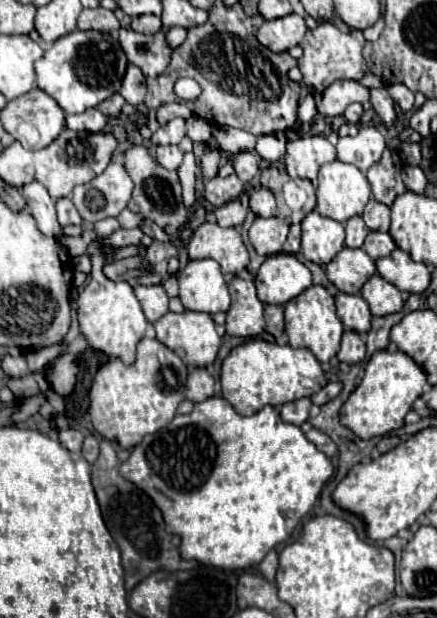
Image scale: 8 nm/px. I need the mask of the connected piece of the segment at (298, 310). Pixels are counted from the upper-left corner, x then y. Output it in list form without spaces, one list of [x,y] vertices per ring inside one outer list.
[[[310,286],[284,306],[286,334],[292,348],[308,348],[320,362],[328,362],[340,350],[342,322],[336,316],[336,304],[324,286]]]

